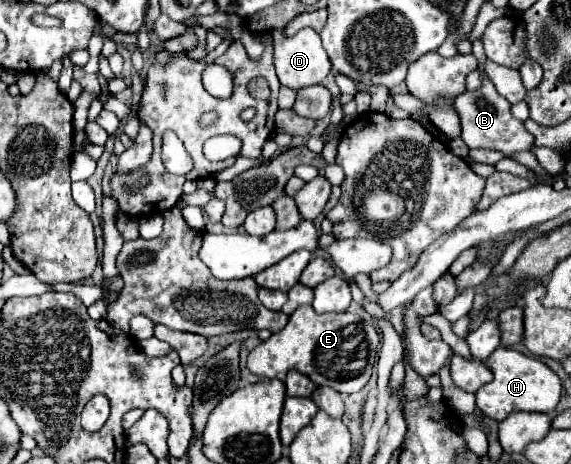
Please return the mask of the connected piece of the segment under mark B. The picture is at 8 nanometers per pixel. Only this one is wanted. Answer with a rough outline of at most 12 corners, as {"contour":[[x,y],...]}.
{"contour":[[485,76],[457,96],[463,140],[503,158],[533,148],[507,98]]}

